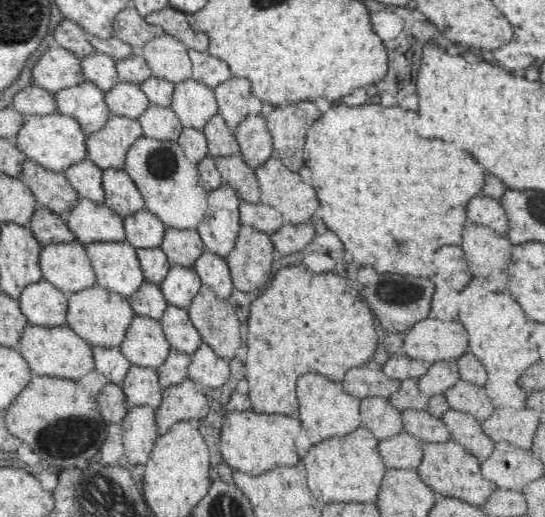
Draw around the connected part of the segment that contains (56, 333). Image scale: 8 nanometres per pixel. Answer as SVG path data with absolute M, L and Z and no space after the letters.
M28 323L16 349L24 356L34 374L79 381L94 370L93 345L81 338L70 326L37 326Z

